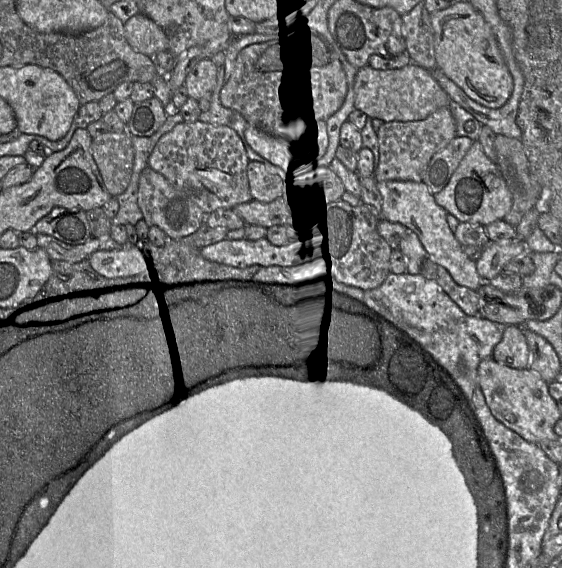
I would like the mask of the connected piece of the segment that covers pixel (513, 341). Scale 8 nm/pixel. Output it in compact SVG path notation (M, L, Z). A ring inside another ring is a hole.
M507 325L503 328L502 339L495 346L492 358L511 368L529 368L530 350L522 326Z

